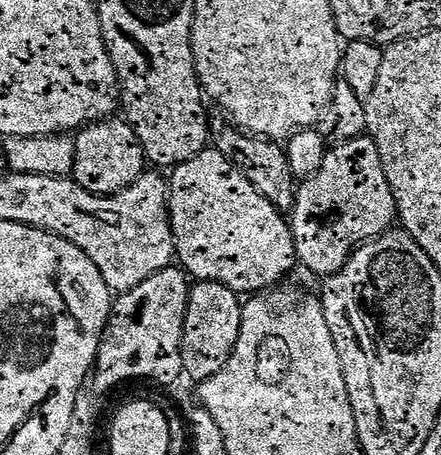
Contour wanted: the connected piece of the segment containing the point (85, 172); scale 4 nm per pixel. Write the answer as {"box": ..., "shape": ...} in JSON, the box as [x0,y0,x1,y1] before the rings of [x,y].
{"box":[73,119,145,195],"shape":[[[108,119],[78,130],[75,137],[75,172],[73,180],[96,195],[110,195],[125,191],[143,176],[145,158],[143,148],[126,120]]]}

